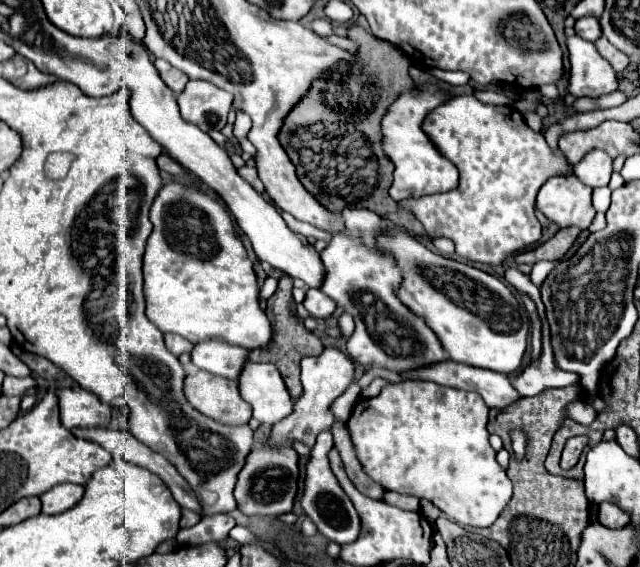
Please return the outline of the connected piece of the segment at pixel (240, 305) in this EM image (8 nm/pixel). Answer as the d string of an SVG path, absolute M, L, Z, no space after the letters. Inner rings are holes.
M167 184L159 190L151 206L151 222L153 232L147 240L147 252L143 258L143 292L147 302L147 318L163 334L181 334L193 344L223 338L225 342L241 346L249 352L255 348L263 348L271 340L271 324L259 304L253 264L247 258L245 246L235 234L233 222L221 202L201 188Z

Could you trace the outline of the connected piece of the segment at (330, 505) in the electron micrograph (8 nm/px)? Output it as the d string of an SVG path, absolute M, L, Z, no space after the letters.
M323 430L313 448L311 448L311 456L307 462L307 478L305 478L305 490L303 490L303 498L301 498L301 506L305 510L305 514L313 520L313 524L317 526L317 530L329 538L331 542L337 544L349 544L357 538L359 534L359 514L353 508L349 496L343 492L343 488L339 486L337 478L333 476L331 468L329 468L329 460L327 460L327 452L333 448L333 436L329 430Z

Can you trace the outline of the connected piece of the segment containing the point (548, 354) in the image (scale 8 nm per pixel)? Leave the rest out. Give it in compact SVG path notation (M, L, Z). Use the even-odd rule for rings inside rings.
M543 338L543 352L541 352L539 360L525 366L523 372L519 372L511 380L513 388L525 398L537 396L547 388L563 388L576 385L578 382L577 374L569 374L569 372L557 370L557 366L553 366L553 350L551 350L551 342L547 338Z

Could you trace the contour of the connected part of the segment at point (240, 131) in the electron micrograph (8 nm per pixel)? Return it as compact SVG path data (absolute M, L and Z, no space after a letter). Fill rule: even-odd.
M237 112L237 120L235 120L235 130L233 130L233 134L235 134L235 138L247 138L247 134L249 134L249 130L251 130L251 118L247 116L247 114L243 114L243 112Z

